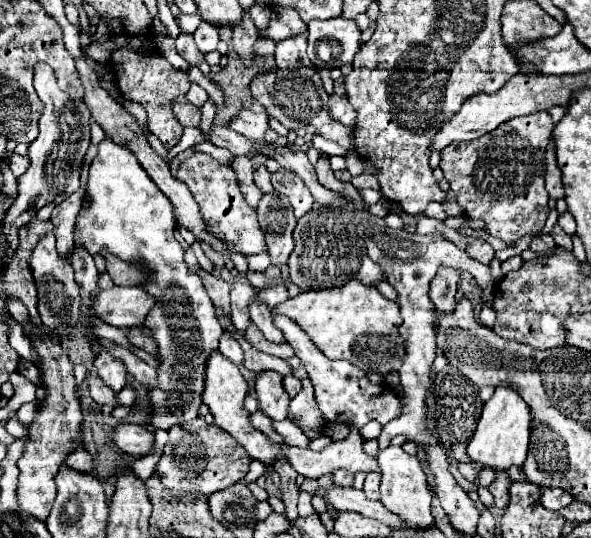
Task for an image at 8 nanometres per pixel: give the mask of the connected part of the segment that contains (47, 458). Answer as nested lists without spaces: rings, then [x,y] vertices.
[[[44,332],[44,340],[32,340],[38,356],[42,362],[38,364],[42,376],[44,376],[44,388],[46,388],[46,400],[32,424],[28,424],[28,444],[18,460],[20,478],[18,478],[18,506],[28,512],[30,516],[38,520],[48,518],[57,493],[55,476],[60,464],[64,462],[66,454],[70,454],[80,444],[80,422],[82,422],[82,408],[76,396],[76,384],[74,384],[74,366],[70,364],[68,356],[60,348],[60,342],[56,334]]]

